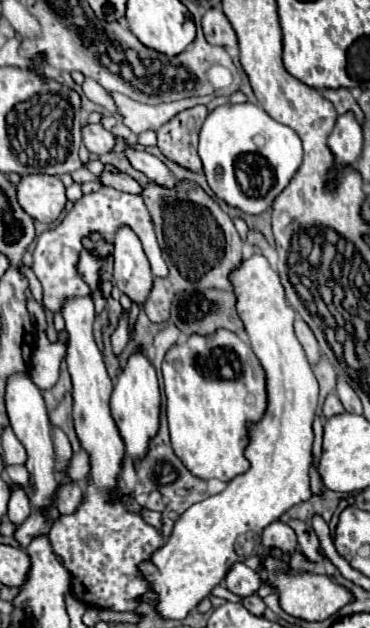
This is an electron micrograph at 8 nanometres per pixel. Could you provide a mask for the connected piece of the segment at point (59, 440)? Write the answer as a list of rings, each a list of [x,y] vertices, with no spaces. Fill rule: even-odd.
[[[59,428],[53,430],[53,444],[55,444],[55,462],[57,462],[57,470],[65,470],[67,462],[72,457],[72,448],[70,441],[63,431]]]

